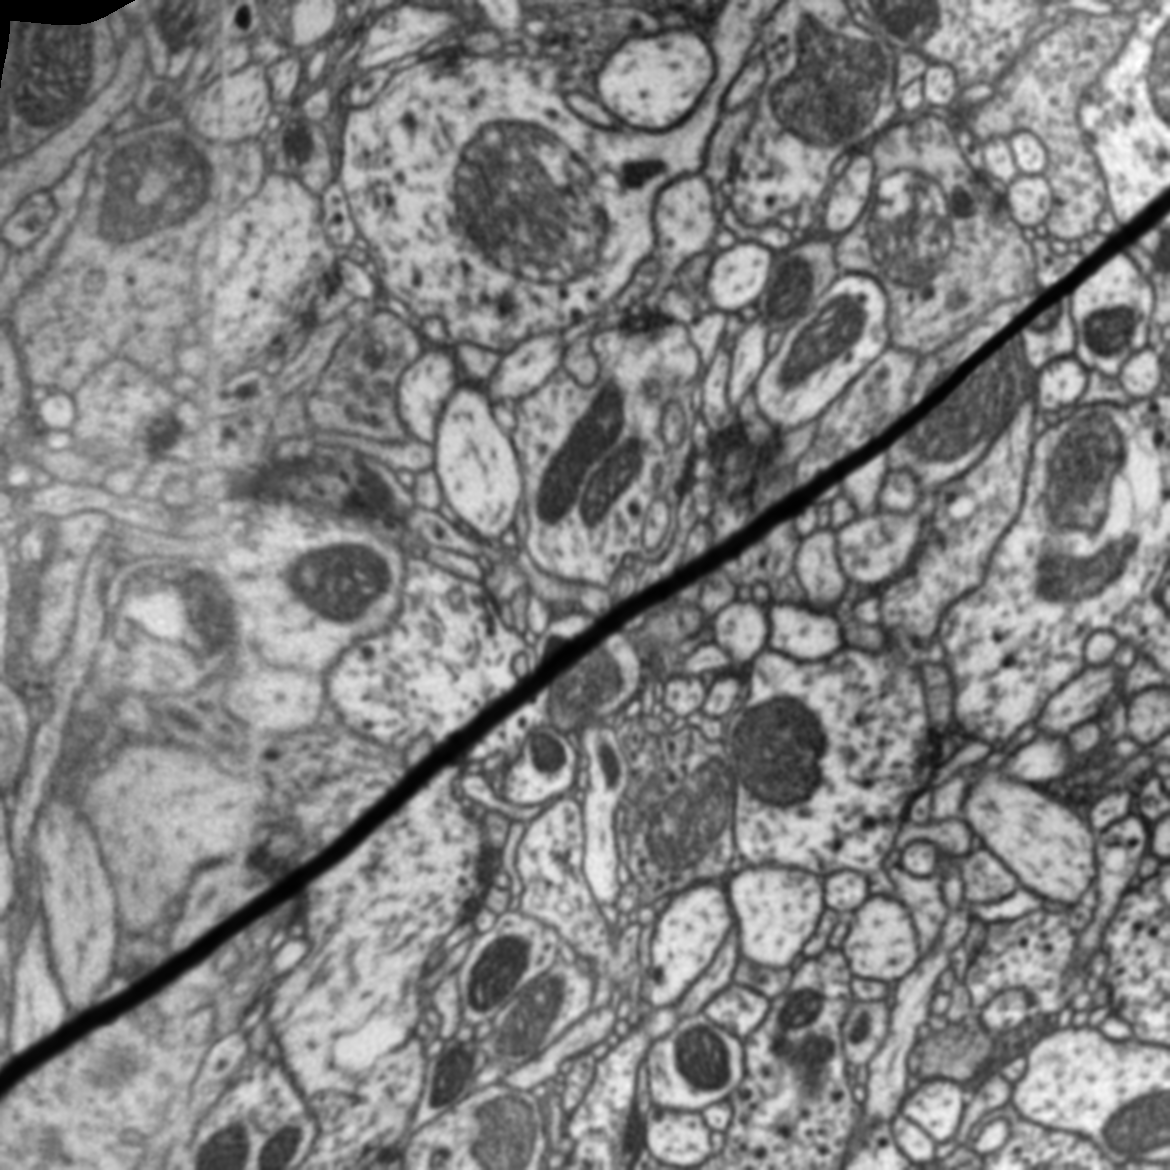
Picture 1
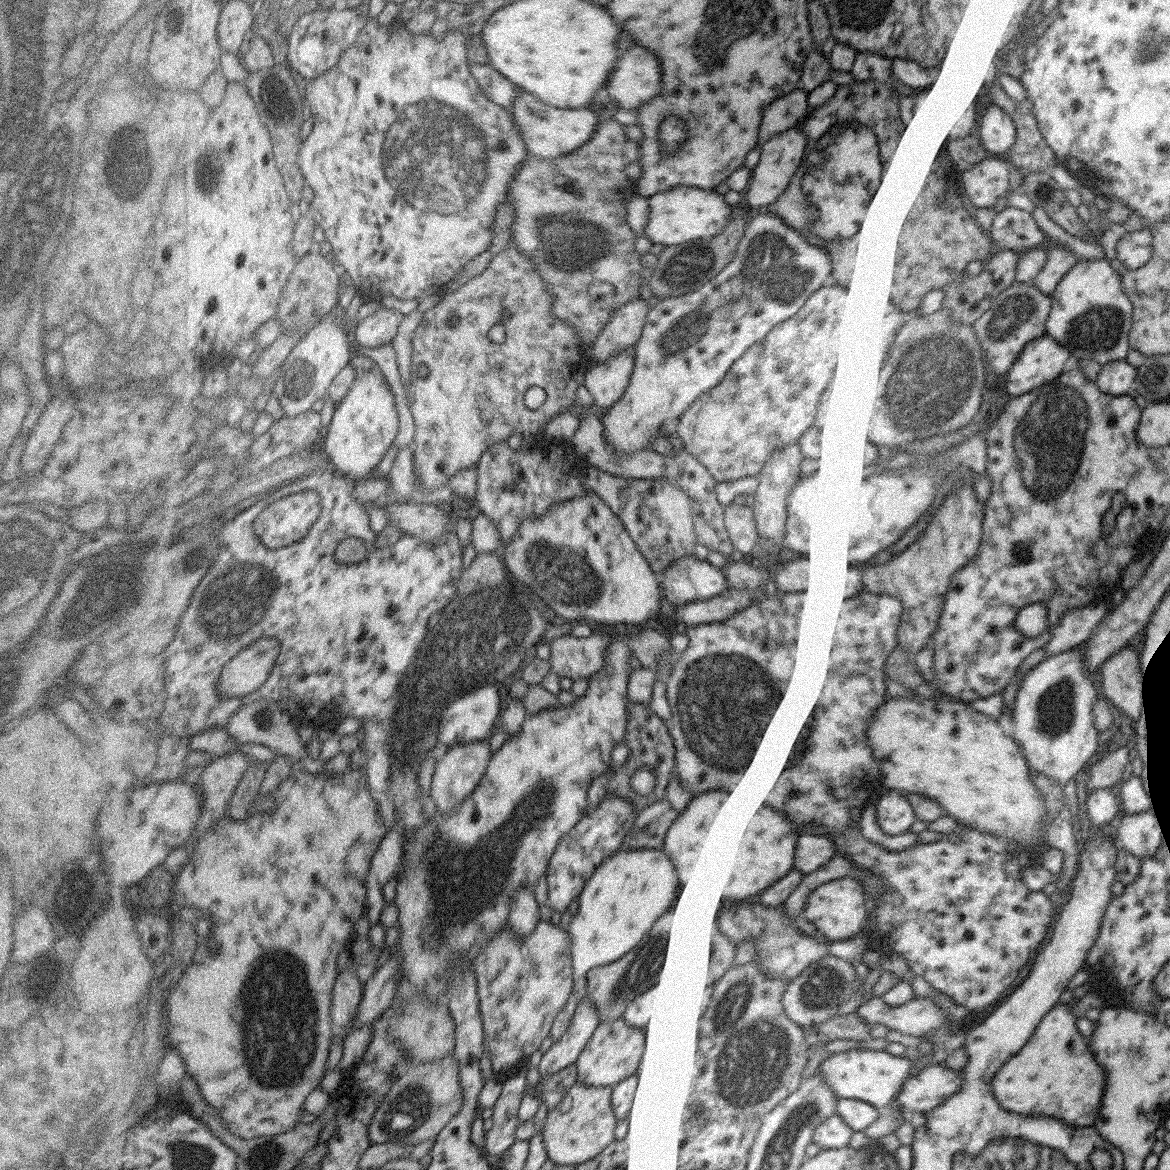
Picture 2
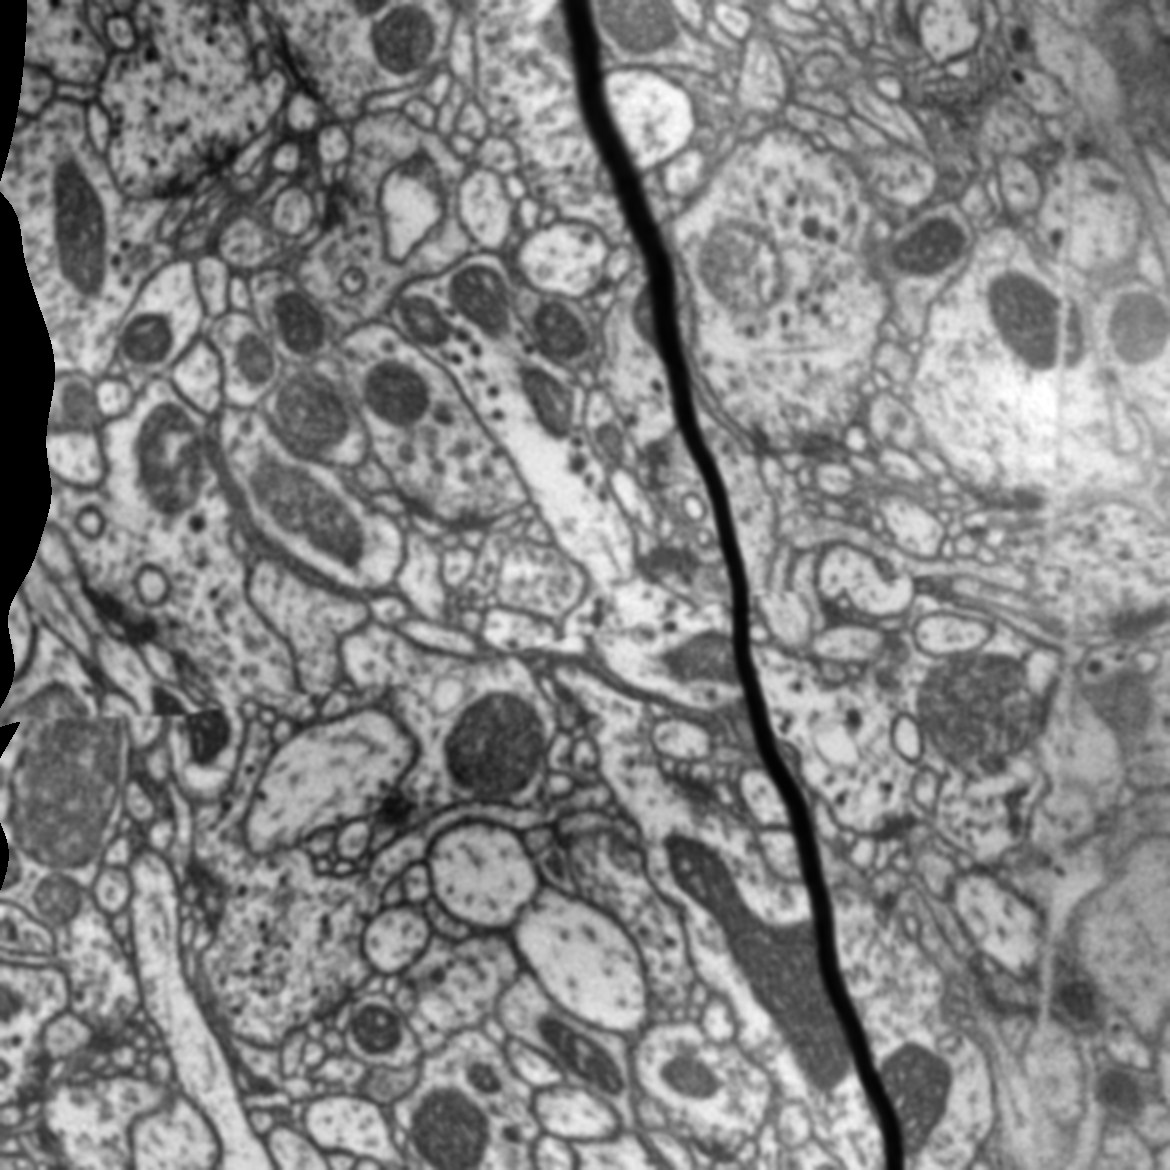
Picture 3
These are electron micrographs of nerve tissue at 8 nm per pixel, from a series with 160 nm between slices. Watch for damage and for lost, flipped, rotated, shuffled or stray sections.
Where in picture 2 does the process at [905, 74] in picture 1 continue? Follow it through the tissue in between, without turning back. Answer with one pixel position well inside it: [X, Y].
[815, 71]

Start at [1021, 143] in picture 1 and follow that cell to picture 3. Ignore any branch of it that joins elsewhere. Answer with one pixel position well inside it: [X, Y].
[287, 158]

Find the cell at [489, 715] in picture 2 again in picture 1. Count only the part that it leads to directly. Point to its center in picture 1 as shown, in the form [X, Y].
[549, 762]

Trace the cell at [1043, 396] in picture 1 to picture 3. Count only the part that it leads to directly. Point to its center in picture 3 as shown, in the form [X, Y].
[197, 372]

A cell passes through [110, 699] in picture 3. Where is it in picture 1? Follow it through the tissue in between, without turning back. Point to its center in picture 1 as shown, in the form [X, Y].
[1151, 715]

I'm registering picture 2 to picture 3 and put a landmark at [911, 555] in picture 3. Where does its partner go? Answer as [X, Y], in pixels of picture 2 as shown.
[302, 423]

